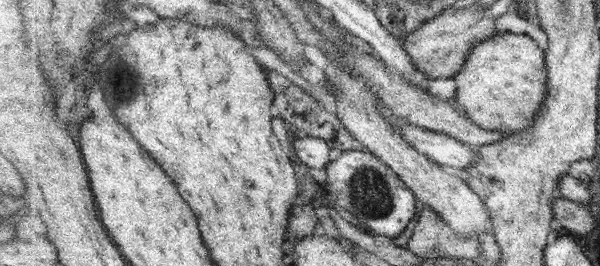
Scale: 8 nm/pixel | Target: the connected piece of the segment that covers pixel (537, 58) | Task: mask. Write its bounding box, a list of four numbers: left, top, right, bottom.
[453,32,549,136]

